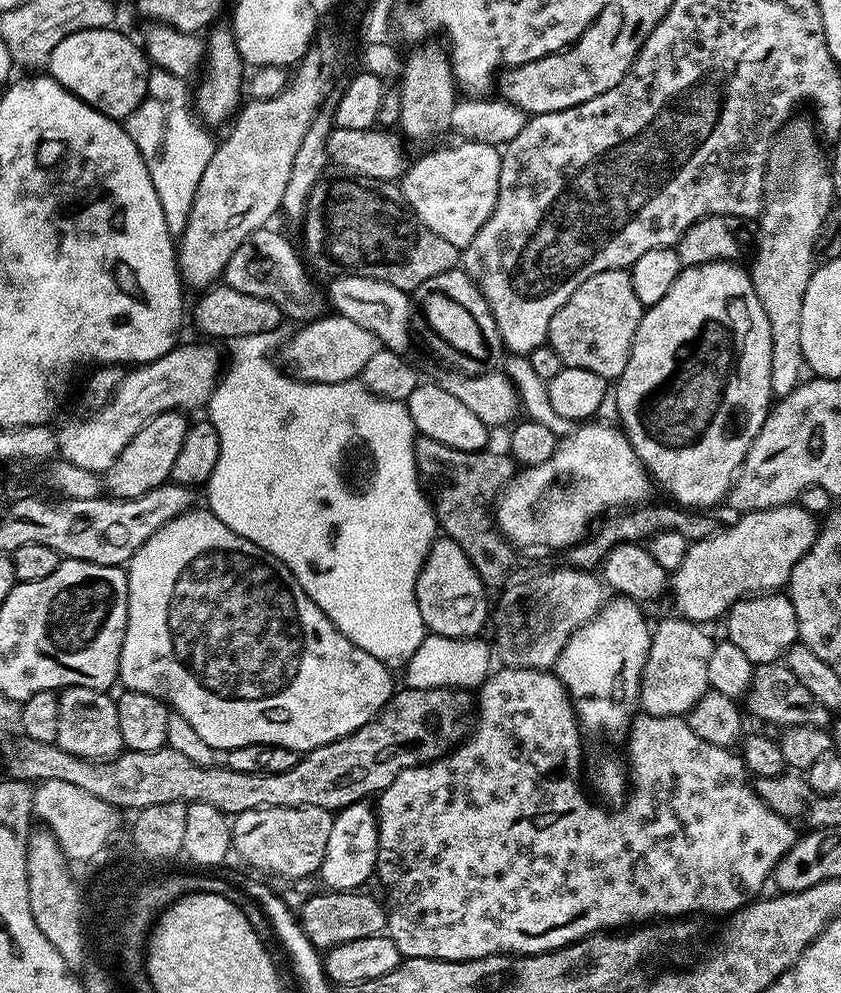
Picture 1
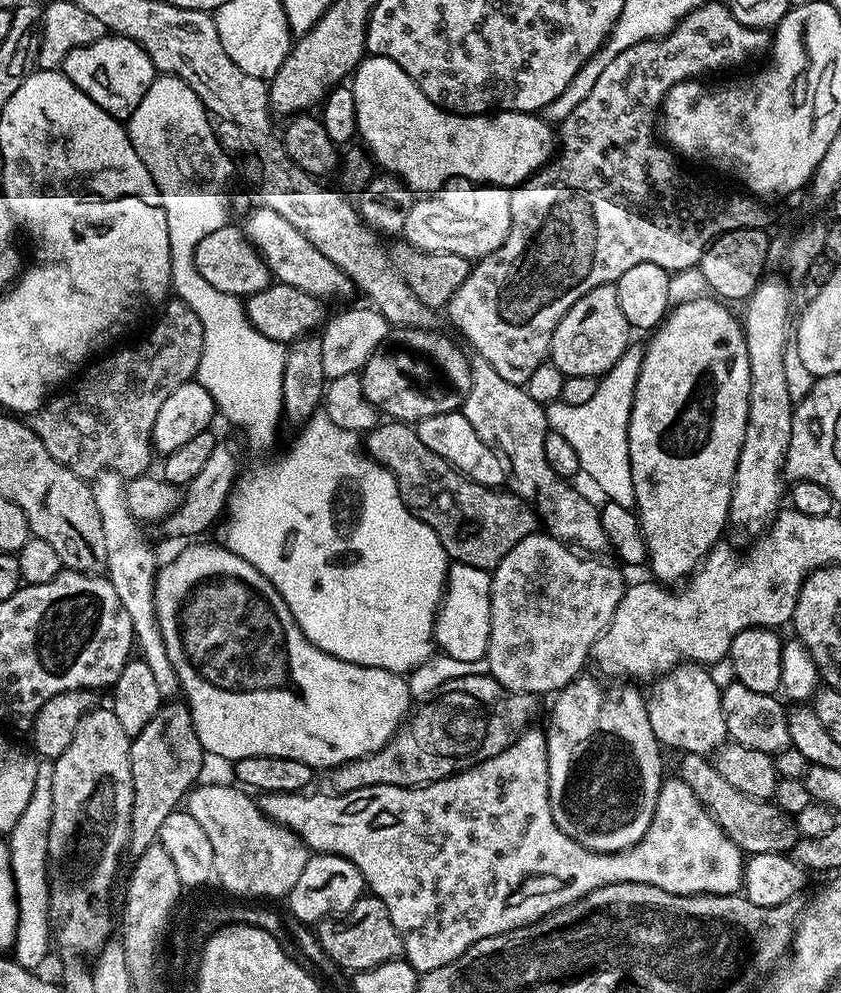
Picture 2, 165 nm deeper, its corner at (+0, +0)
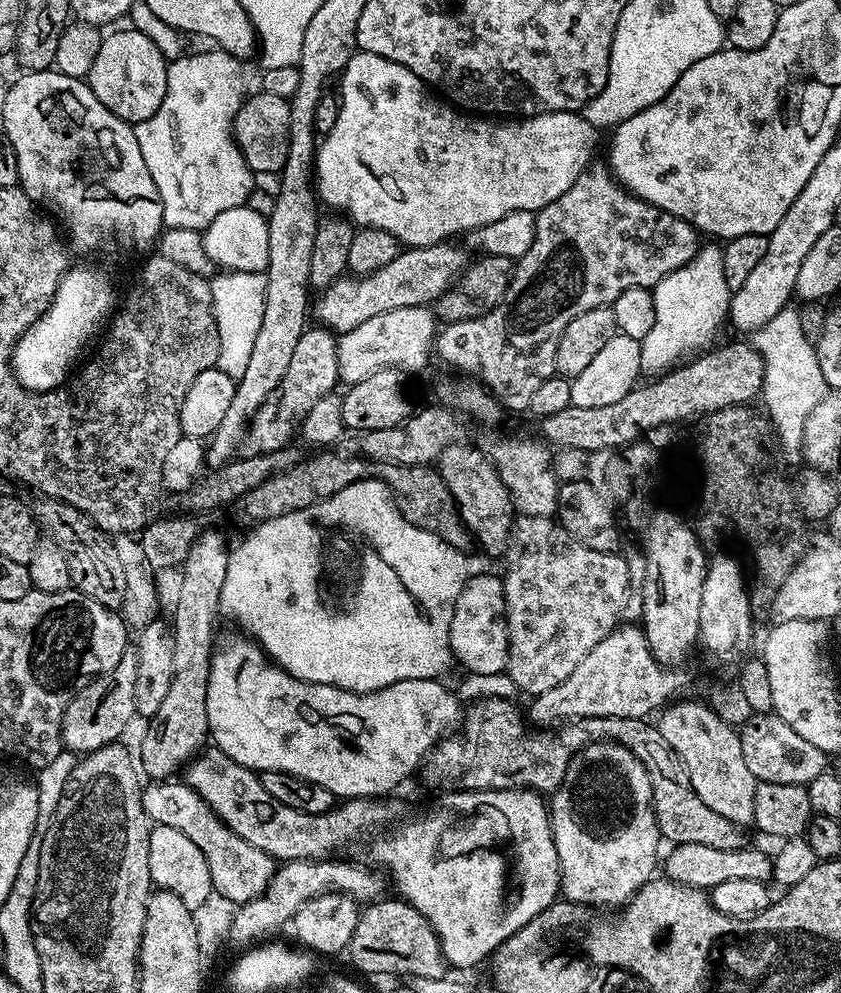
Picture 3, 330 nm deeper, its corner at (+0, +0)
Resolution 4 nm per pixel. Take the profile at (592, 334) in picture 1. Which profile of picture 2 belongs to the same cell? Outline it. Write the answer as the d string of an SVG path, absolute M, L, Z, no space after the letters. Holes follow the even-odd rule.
M610 284L594 286L590 294L582 294L570 310L558 322L552 335L550 363L562 370L565 378L570 376L601 377L610 371L614 362L622 358L622 354L630 347L630 329L626 322L626 314L622 314L622 306L618 303L618 294Z

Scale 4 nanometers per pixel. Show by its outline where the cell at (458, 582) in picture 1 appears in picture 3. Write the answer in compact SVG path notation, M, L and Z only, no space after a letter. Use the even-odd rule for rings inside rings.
M484 572L481 576L469 575L462 594L454 608L454 618L450 620L450 646L457 665L461 664L468 674L498 674L508 666L508 618L506 616L506 594L504 581L499 575Z

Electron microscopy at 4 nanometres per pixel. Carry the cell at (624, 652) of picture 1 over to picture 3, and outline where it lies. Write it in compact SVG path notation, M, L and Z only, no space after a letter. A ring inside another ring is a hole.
M599 740L578 750L566 766L566 774L550 796L550 823L560 863L560 891L573 904L586 904L593 910L616 910L628 903L657 870L656 851L662 837L652 809L652 779L646 768L626 746Z

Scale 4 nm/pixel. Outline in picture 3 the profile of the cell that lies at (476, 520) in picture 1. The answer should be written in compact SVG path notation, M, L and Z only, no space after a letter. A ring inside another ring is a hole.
M326 454L314 460L301 461L288 472L280 473L267 480L262 486L246 493L240 499L240 507L251 522L263 523L288 513L301 512L312 508L336 493L361 483L364 478L376 478L387 487L392 486L392 494L396 497L399 512L408 522L427 532L440 536L448 545L460 551L467 551L474 538L464 519L461 518L459 507L439 471L429 465L401 466L400 464L374 463L361 457L346 454L334 456Z

